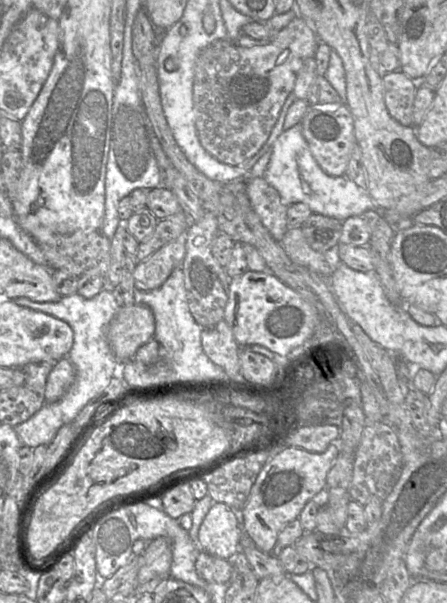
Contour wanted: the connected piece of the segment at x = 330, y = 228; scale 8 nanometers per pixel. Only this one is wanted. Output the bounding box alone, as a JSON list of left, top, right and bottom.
[300,213,342,253]

